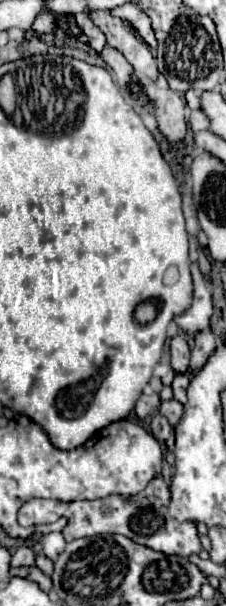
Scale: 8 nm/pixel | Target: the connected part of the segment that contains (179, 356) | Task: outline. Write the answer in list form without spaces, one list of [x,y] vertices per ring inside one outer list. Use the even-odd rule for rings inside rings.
[[[178,331],[178,335],[172,339],[170,353],[172,353],[172,367],[174,367],[174,371],[184,373],[188,369],[188,363],[190,363],[190,347],[188,347],[184,331]]]

